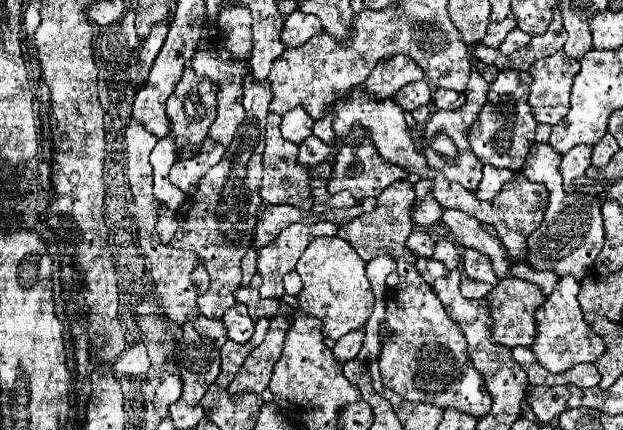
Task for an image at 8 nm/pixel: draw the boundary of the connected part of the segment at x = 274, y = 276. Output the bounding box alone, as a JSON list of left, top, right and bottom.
[258,223,336,297]

